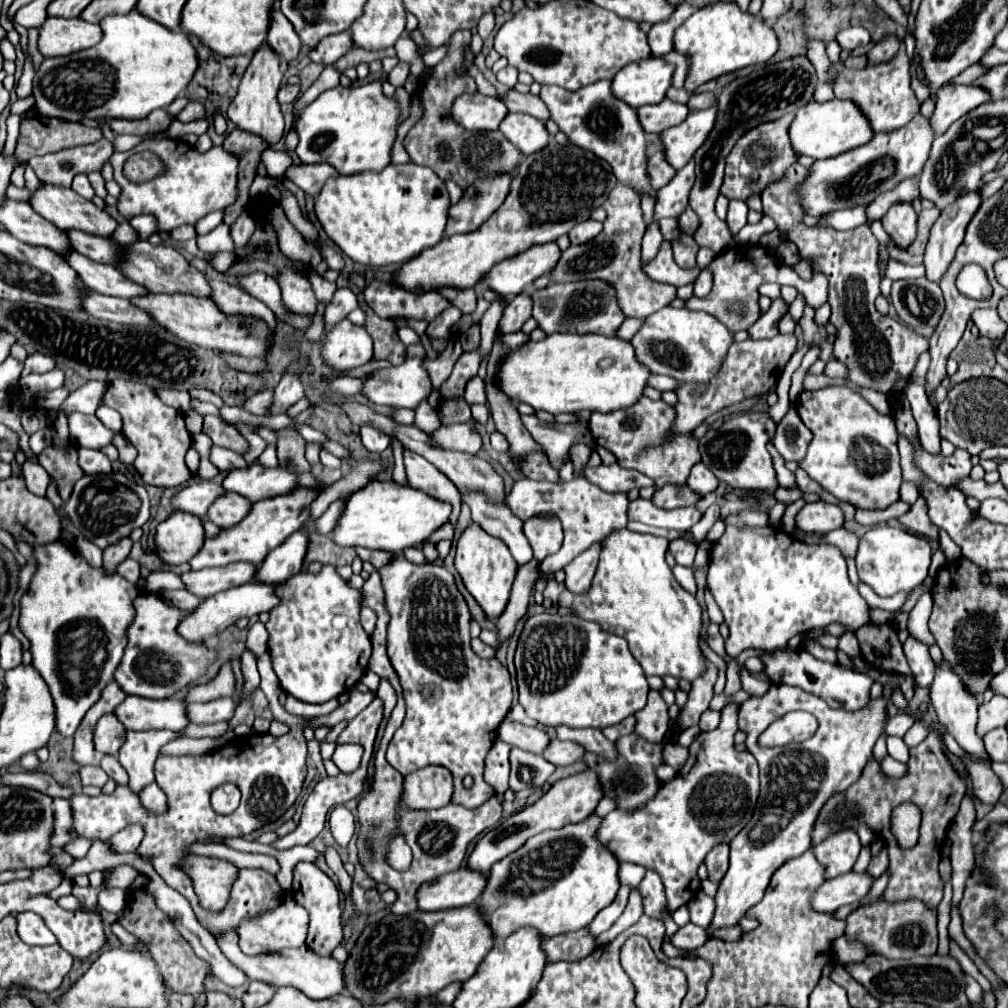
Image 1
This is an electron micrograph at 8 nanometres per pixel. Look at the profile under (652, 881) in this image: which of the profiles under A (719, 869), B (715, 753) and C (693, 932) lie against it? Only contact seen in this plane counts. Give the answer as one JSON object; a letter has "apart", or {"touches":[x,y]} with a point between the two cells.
{"A":"apart","B":{"touches":[663,887]},"C":{"touches":[675,932]}}

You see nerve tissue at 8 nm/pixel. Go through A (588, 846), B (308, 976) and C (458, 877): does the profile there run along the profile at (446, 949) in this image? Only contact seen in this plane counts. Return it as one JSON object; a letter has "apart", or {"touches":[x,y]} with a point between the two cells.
{"A":{"touches":[487,920]},"B":{"touches":[343,976]},"C":{"touches":[447,908]}}

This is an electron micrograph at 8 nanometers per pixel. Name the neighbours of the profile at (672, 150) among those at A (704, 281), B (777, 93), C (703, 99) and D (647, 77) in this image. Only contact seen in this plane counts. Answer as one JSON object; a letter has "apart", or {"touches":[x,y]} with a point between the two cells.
{"A":"apart","B":{"touches":[709,132]},"C":{"touches":[704,109]},"D":"apart"}

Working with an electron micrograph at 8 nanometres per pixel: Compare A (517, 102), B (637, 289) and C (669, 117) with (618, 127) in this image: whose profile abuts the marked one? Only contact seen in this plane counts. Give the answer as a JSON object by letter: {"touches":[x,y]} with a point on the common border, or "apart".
{"A":{"touches":[545,106]},"B":{"touches":[630,188]},"C":{"touches":[641,123]}}

